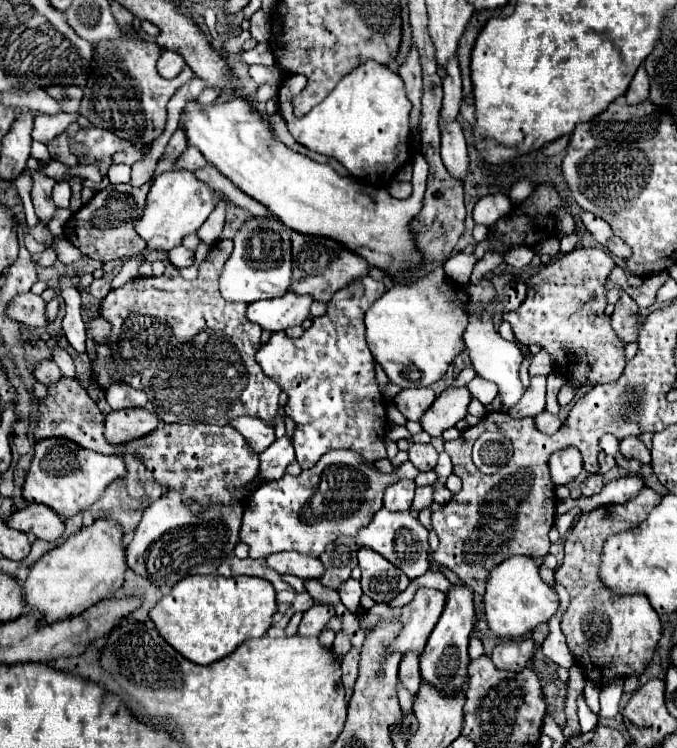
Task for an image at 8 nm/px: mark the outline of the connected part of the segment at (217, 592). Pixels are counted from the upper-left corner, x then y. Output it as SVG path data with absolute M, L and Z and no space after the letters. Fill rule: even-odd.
M188 575L186 581L178 581L172 587L170 595L164 595L152 609L150 619L154 621L158 633L186 659L198 665L208 665L218 659L224 659L246 639L262 637L270 625L272 615L276 613L276 593L266 579L258 577L220 577L220 575Z

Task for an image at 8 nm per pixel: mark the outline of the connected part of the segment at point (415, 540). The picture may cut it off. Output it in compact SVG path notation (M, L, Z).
M380 509L374 515L372 523L362 527L356 533L354 541L356 541L358 549L368 547L368 549L374 549L376 553L380 553L392 565L402 569L408 575L408 579L420 577L422 573L428 571L428 531L420 525L420 521L410 511L392 513L392 511Z

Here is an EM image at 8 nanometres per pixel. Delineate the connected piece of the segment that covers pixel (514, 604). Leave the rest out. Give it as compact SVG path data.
M510 557L498 565L486 585L484 593L484 613L488 627L494 635L506 639L506 637L516 637L520 639L522 635L530 633L536 625L546 623L558 609L558 595L552 591L538 573L538 565L530 557Z

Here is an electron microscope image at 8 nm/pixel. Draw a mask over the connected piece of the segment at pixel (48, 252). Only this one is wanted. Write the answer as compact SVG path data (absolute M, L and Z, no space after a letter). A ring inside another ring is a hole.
M46 247L42 253L36 253L36 255L32 255L32 257L34 257L34 261L36 261L38 265L48 267L48 265L52 265L52 263L56 261L56 251L54 251L54 247Z

